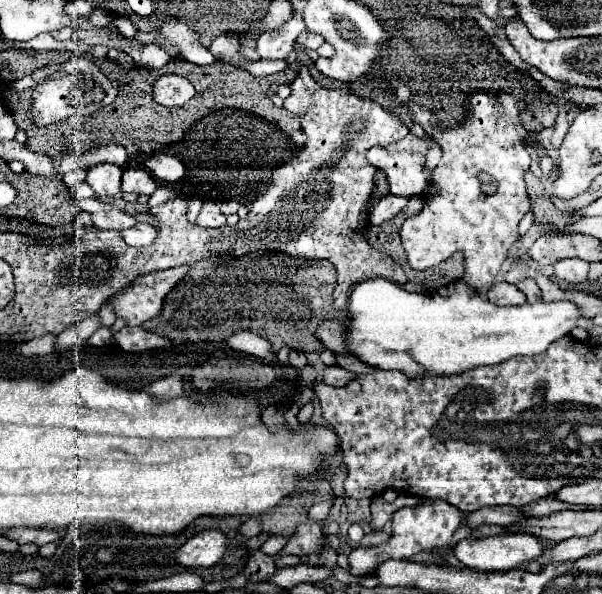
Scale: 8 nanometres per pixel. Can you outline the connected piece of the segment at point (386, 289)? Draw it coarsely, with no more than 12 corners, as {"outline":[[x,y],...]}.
{"outline":[[465,279],[349,295],[349,353],[407,379],[539,355],[569,301],[499,307]]}

